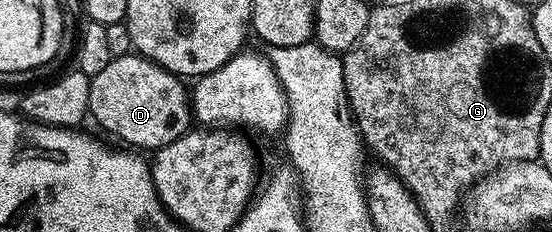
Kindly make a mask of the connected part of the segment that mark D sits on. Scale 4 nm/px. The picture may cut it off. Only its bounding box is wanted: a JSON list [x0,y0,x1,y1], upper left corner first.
[75,20,193,151]

